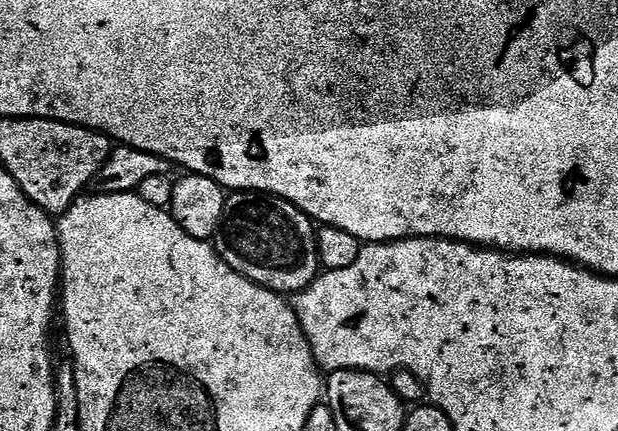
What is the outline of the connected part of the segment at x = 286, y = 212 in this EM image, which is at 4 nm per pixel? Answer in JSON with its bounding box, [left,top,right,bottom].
[211,192,317,294]

